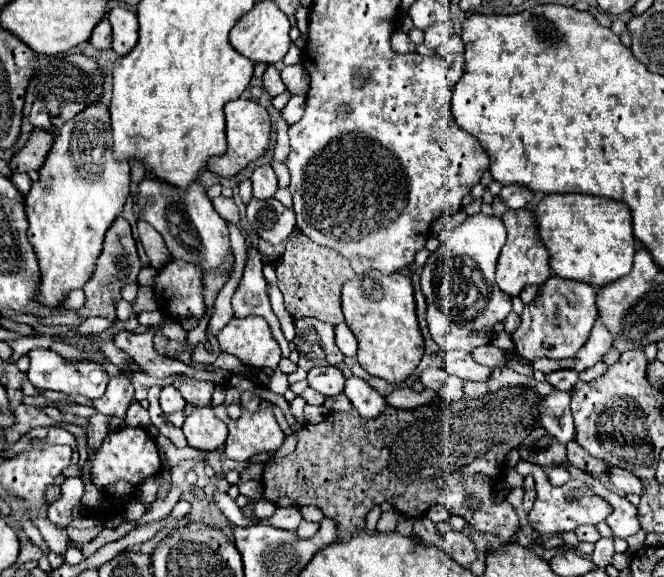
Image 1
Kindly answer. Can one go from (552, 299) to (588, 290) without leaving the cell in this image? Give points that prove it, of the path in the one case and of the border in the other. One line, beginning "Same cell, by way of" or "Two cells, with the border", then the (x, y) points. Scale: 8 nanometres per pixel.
Same cell, by way of (561, 304), (573, 313)

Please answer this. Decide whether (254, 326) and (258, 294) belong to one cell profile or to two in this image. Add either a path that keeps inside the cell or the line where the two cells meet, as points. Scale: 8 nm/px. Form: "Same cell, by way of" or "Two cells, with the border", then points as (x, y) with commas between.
Two cells, with the border (233, 318), (264, 317), (272, 328), (283, 357)

